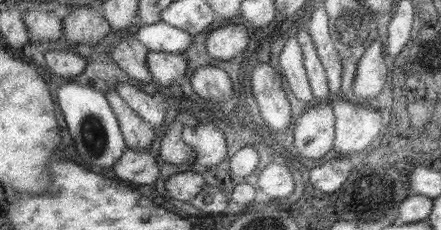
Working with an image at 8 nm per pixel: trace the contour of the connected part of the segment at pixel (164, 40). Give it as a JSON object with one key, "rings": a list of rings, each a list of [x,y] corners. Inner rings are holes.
{"rings":[[[157,21],[142,24],[136,31],[135,37],[149,51],[183,55],[184,50],[190,45],[193,35]]]}

